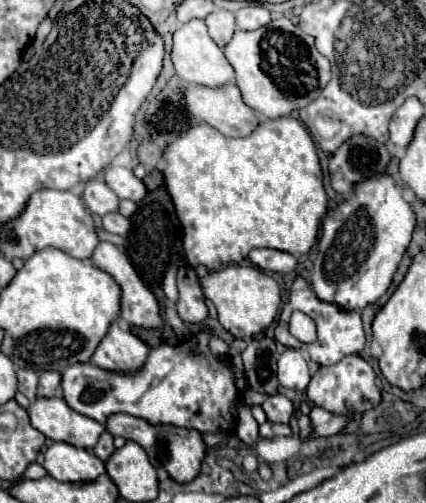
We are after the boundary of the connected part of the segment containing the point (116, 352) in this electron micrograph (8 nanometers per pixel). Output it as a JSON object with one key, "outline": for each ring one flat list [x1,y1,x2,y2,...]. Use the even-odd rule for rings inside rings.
{"outline":[[115,322,107,336,97,346,91,362,107,372,137,374,149,356,147,344,143,344,131,332,125,332]]}

